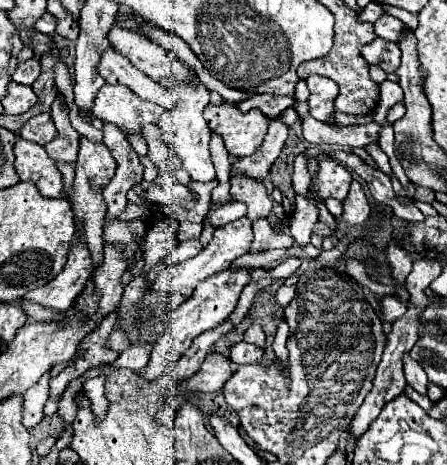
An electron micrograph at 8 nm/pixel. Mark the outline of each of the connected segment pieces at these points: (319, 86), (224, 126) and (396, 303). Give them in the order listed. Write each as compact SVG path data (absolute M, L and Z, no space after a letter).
M320 74L308 76L306 84L310 90L310 98L308 98L310 114L316 120L328 122L330 116L334 114L334 98L338 96L338 86L330 78L324 78Z
M220 104L220 106L206 106L204 118L210 126L210 130L218 136L222 136L226 150L234 158L246 158L252 156L268 130L268 118L260 110L240 112L234 104Z
M382 296L380 298L380 318L386 324L392 324L396 318L404 316L404 310L408 310L408 302L396 298L396 296Z

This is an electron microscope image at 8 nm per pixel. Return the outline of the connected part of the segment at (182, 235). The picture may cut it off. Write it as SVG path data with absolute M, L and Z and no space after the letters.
M180 222L178 224L178 240L188 240L188 238L198 238L202 232L202 224L196 222Z

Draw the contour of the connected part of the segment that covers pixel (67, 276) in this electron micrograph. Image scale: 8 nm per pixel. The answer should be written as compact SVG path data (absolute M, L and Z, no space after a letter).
M74 240L64 270L44 288L32 290L32 294L26 294L24 300L40 304L48 310L66 312L74 302L74 298L82 292L90 276L90 270L92 270L92 260L88 256L88 248L78 240Z

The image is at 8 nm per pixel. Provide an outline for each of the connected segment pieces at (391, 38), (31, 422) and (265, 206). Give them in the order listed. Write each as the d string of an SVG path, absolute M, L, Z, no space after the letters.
M384 14L378 22L374 22L374 32L376 32L376 36L378 36L378 38L384 38L384 40L388 40L388 42L394 42L394 44L400 42L404 30L408 30L408 28L406 28L398 18L388 16L388 14Z
M44 374L34 386L32 390L28 390L24 394L24 406L22 406L22 412L24 412L24 418L22 418L22 424L30 430L34 428L40 420L42 420L42 408L48 400L48 380L50 380L50 374Z
M236 176L236 178L230 180L230 184L232 184L232 188L230 188L232 200L246 204L248 218L252 222L256 222L260 218L266 218L270 214L272 200L270 200L270 196L268 196L268 192L266 192L262 182Z

